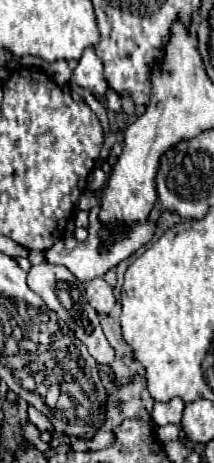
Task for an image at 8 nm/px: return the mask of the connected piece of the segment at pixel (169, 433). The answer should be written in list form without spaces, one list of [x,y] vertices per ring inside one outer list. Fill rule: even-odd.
[[[167,424],[156,429],[156,436],[162,444],[166,444],[170,441],[177,441],[179,439],[179,432],[180,429],[177,425]]]

